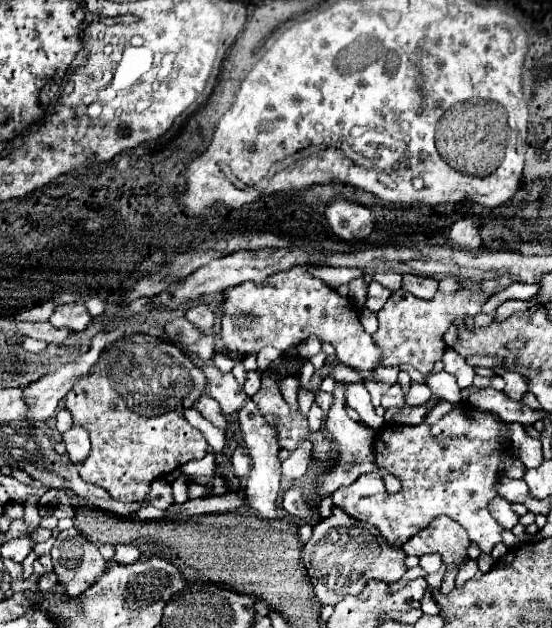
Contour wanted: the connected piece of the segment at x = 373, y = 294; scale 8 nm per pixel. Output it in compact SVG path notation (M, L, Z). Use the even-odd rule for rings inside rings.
M371 281L368 286L367 299L364 306L377 313L382 309L390 295L391 292L380 285L380 283Z

